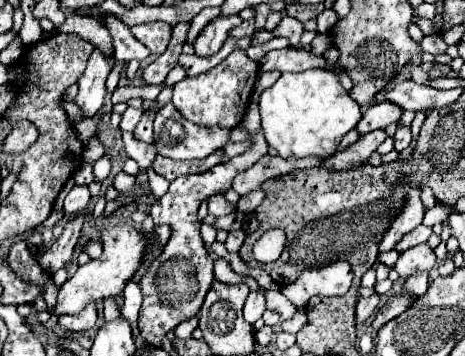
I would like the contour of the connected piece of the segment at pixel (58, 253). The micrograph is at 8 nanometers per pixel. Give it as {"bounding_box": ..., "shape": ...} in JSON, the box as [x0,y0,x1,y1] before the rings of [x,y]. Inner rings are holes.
{"bounding_box":[39,214,85,274],"shape":[[[77,214],[77,216],[73,216],[73,218],[65,224],[65,230],[63,230],[61,238],[57,238],[57,240],[43,252],[43,256],[39,258],[39,264],[41,264],[43,270],[47,270],[49,274],[53,274],[53,272],[57,272],[59,268],[65,266],[65,262],[71,258],[73,248],[75,248],[77,240],[79,240],[83,222],[85,222],[85,214]]]}

